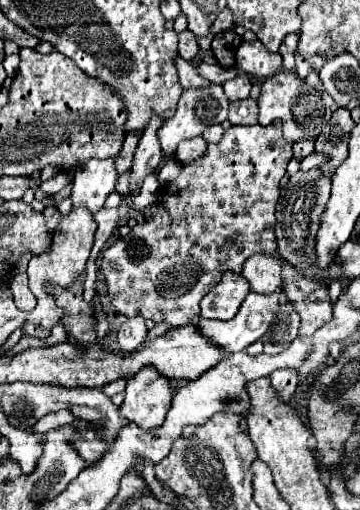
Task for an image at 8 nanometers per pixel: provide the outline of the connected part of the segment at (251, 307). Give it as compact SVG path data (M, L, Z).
M277 289L277 293L249 293L247 299L243 301L239 313L229 319L229 321L215 321L215 319L199 319L199 329L203 331L203 335L223 347L227 353L235 353L235 351L245 351L253 341L259 341L267 329L273 325L277 313L279 313L279 299L285 295L283 289Z

